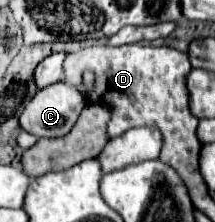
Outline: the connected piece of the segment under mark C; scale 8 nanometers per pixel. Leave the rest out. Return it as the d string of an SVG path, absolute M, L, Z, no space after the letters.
M59 81L37 91L21 113L19 123L37 137L63 137L73 129L85 105L85 97L75 85Z

